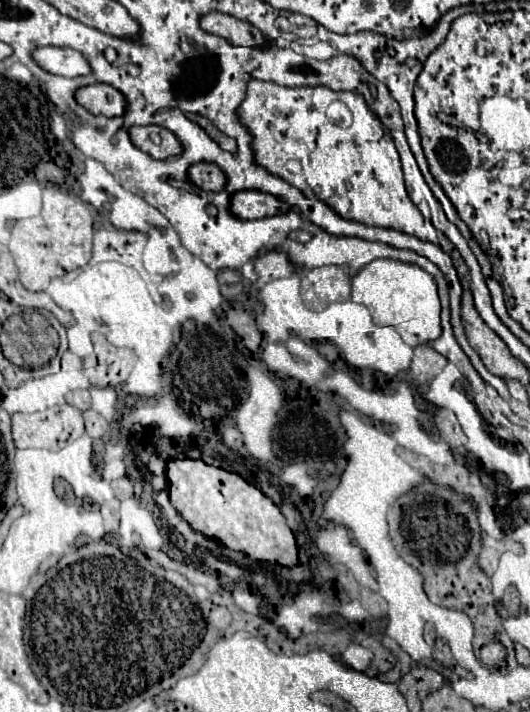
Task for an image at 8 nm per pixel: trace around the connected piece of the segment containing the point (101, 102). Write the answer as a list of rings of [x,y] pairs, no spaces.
[[[94,83],[76,89],[74,99],[92,115],[106,115],[106,117],[120,117],[126,111],[124,95],[106,83]]]

